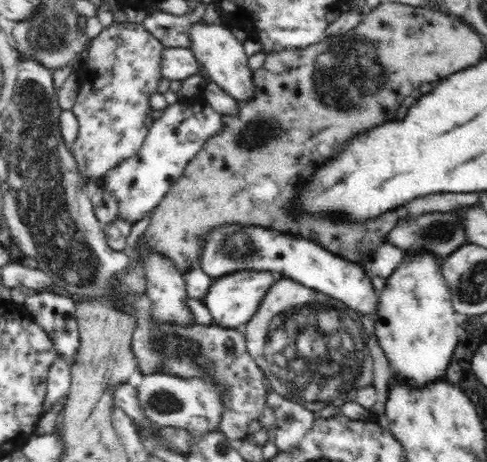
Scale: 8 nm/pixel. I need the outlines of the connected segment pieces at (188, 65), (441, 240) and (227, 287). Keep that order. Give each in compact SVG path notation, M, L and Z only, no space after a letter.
M166 47L160 60L162 78L170 80L184 80L200 72L200 61L189 48Z
M455 210L446 212L428 212L428 214L420 214L414 220L399 219L396 226L387 234L385 241L400 247L405 253L410 251L430 251L436 255L440 262L445 259L452 251L460 246L465 245L467 238L457 217Z
M246 270L229 273L223 277L215 278L202 302L210 311L215 325L230 329L243 329L260 308L260 303L268 289L279 278L279 274L268 274L268 271L252 272L252 270Z

